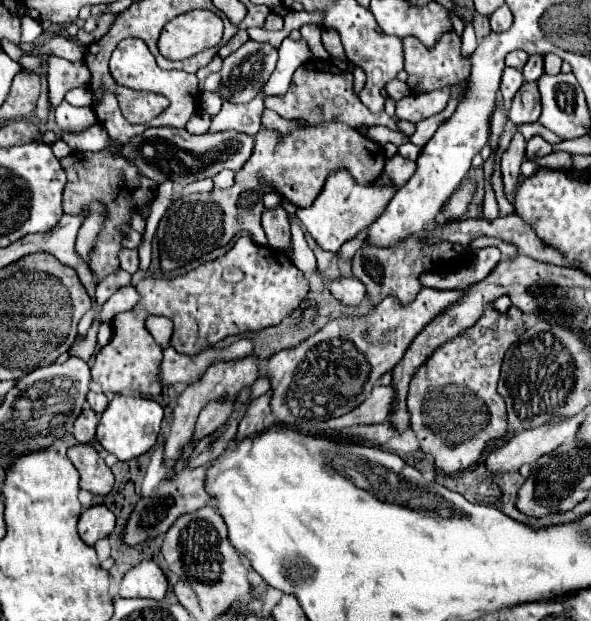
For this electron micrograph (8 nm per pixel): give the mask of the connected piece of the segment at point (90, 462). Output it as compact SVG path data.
M77 444L67 450L67 456L79 470L79 476L81 476L79 486L83 490L89 490L91 494L101 494L101 496L111 492L113 474L93 446Z

